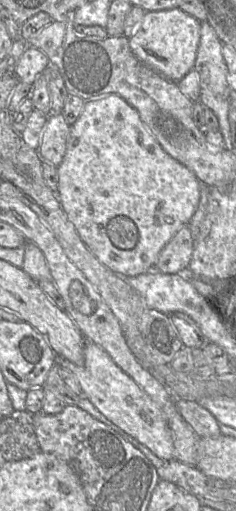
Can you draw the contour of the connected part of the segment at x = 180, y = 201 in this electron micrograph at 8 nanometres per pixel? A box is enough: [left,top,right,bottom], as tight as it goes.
[55,93,201,276]

